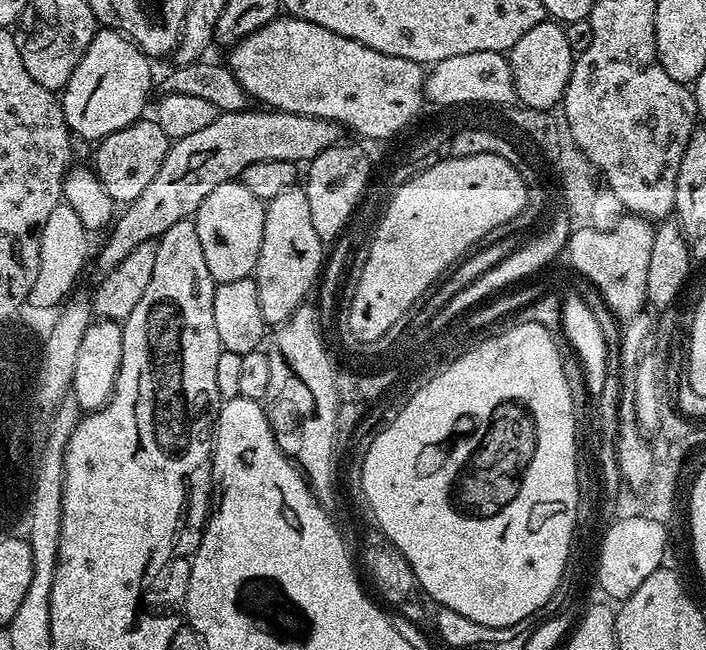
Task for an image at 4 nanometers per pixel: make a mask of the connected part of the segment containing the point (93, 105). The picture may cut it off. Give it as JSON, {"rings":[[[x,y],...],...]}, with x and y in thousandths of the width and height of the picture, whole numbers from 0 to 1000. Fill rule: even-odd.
{"rings":[[[143,42],[136,51],[136,57],[127,65],[127,71],[122,77],[122,83],[116,83],[116,89],[110,95],[110,102],[105,108],[105,114],[99,114],[96,131],[88,138],[88,165],[91,168],[91,180],[96,189],[98,205],[103,211],[112,212],[115,209],[119,215],[130,215],[129,218],[139,218],[144,212],[150,212],[156,206],[161,206],[164,200],[173,200],[178,194],[184,194],[193,185],[200,183],[205,177],[204,165],[210,160],[210,140],[218,135],[218,123],[215,129],[215,98],[217,94],[205,86],[203,77],[194,71],[187,62],[173,49],[161,49],[156,43]]]}

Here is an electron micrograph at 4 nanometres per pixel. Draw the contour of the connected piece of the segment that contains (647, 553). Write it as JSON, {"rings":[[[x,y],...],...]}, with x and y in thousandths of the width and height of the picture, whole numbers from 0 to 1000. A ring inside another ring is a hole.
{"rings":[[[877,795],[856,818],[850,831],[850,857],[844,862],[844,892],[867,926],[881,926],[921,889],[942,866],[941,848],[949,828],[928,803],[914,795]]]}

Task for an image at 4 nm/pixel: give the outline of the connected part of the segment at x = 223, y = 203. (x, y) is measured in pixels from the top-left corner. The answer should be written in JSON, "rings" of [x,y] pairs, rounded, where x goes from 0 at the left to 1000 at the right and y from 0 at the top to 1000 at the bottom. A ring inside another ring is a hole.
{"rings":[[[339,275],[322,277],[314,280],[314,286],[303,286],[303,292],[292,298],[286,317],[280,317],[275,334],[280,366],[286,371],[286,391],[292,395],[292,411],[307,437],[337,434],[337,428],[348,428],[361,420],[365,385],[374,365],[375,318],[375,309],[360,305],[360,298],[354,298],[354,292],[348,292],[348,286],[343,286]]]}

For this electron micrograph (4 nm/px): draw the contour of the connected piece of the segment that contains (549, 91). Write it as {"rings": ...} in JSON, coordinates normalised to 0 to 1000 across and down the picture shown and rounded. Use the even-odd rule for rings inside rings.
{"rings":[[[773,28],[756,46],[745,46],[734,65],[718,82],[720,98],[725,103],[725,118],[731,134],[731,154],[742,166],[780,169],[799,151],[799,140],[807,126],[813,83],[807,65],[802,65],[799,43],[792,35]]]}

